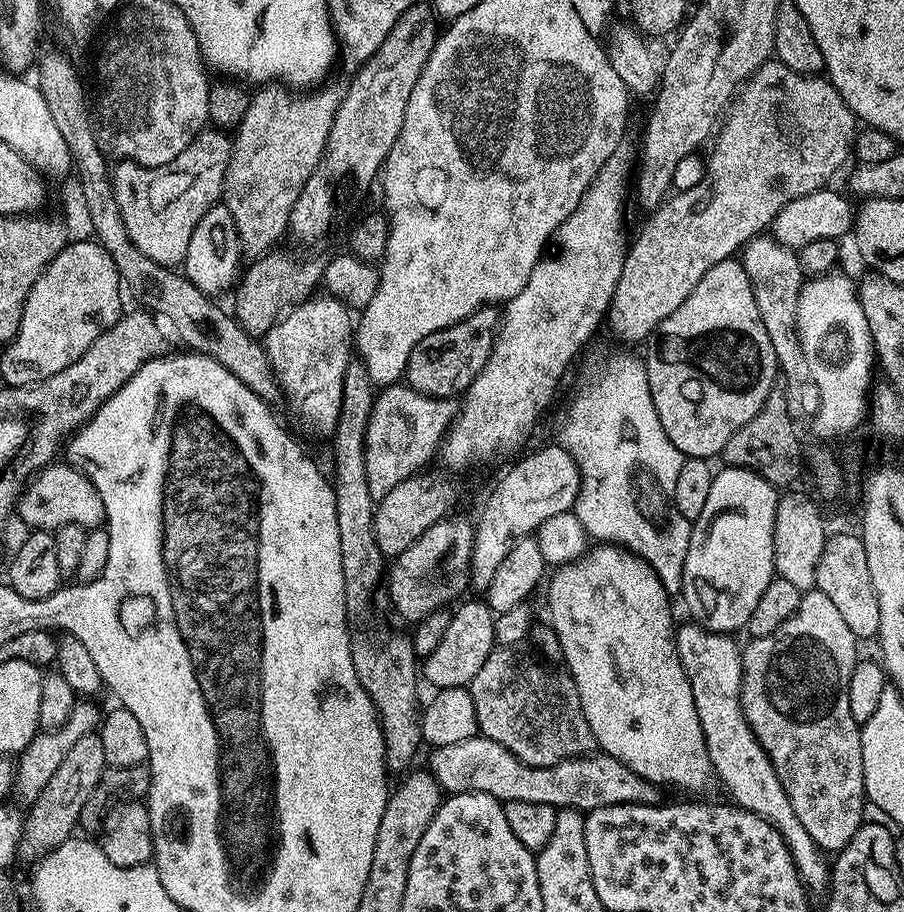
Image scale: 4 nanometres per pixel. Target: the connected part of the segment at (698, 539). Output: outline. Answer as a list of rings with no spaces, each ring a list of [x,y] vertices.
[[[728,466],[712,477],[710,494],[702,514],[693,523],[690,534],[690,550],[686,550],[686,562],[682,566],[679,595],[684,596],[684,604],[693,621],[707,632],[736,634],[748,623],[758,598],[766,586],[774,579],[774,559],[776,551],[772,546],[772,529],[776,524],[777,485],[771,484],[757,472],[743,466]]]

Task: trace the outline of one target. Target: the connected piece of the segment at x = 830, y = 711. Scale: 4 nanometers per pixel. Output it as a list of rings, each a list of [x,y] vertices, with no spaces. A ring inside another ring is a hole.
[[[808,590],[801,595],[796,612],[776,630],[765,636],[751,637],[747,642],[749,644],[745,643],[742,648],[740,681],[740,709],[745,722],[778,774],[788,801],[797,808],[798,822],[806,826],[806,834],[810,834],[818,848],[827,844],[828,852],[839,851],[848,845],[866,820],[862,809],[852,808],[866,796],[861,725],[850,714],[850,674],[854,674],[858,663],[858,637],[846,626],[842,614],[826,594]],[[816,803],[829,804],[832,808],[812,808]]]

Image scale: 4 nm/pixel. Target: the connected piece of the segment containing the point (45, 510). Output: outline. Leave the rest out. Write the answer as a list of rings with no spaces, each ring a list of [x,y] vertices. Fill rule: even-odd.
[[[53,462],[46,470],[41,470],[32,477],[18,501],[18,516],[20,512],[21,518],[32,530],[44,530],[52,525],[61,528],[67,524],[77,524],[86,530],[91,530],[103,525],[106,520],[105,505],[99,489],[85,473],[83,476],[78,469],[60,463]],[[55,484],[56,492],[52,489]]]

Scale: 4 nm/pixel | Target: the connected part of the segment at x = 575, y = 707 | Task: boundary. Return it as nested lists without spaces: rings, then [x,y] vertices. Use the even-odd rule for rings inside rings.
[[[493,650],[482,662],[482,670],[474,674],[470,691],[474,698],[479,735],[486,736],[506,746],[521,760],[537,767],[547,767],[559,760],[567,760],[579,753],[587,744],[593,743],[588,723],[582,710],[580,695],[576,684],[567,671],[555,672],[552,668],[543,668],[532,660],[519,660],[512,650]]]

